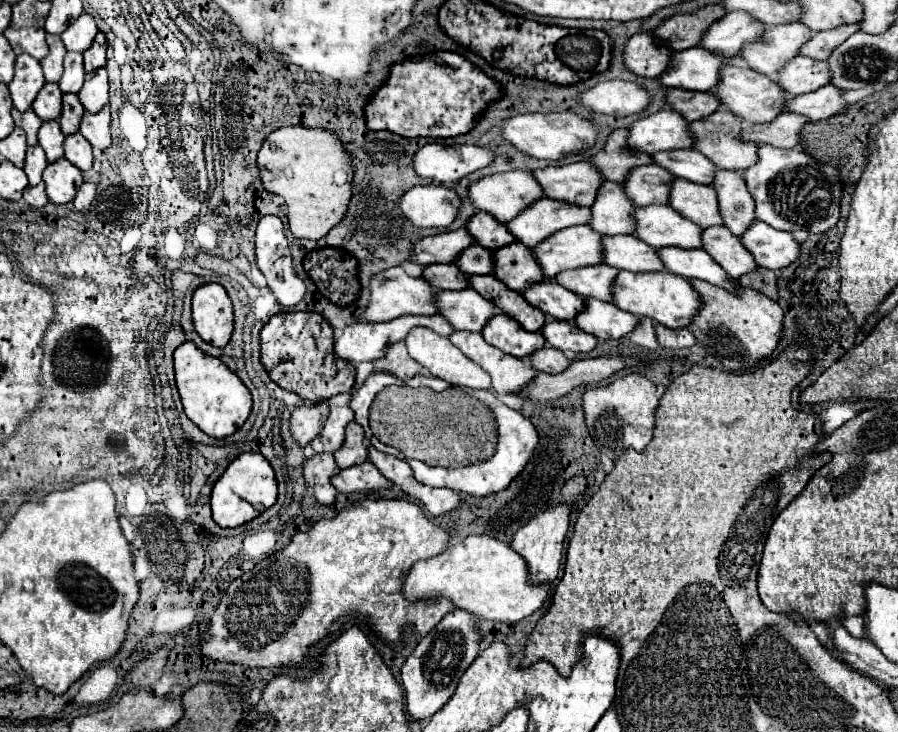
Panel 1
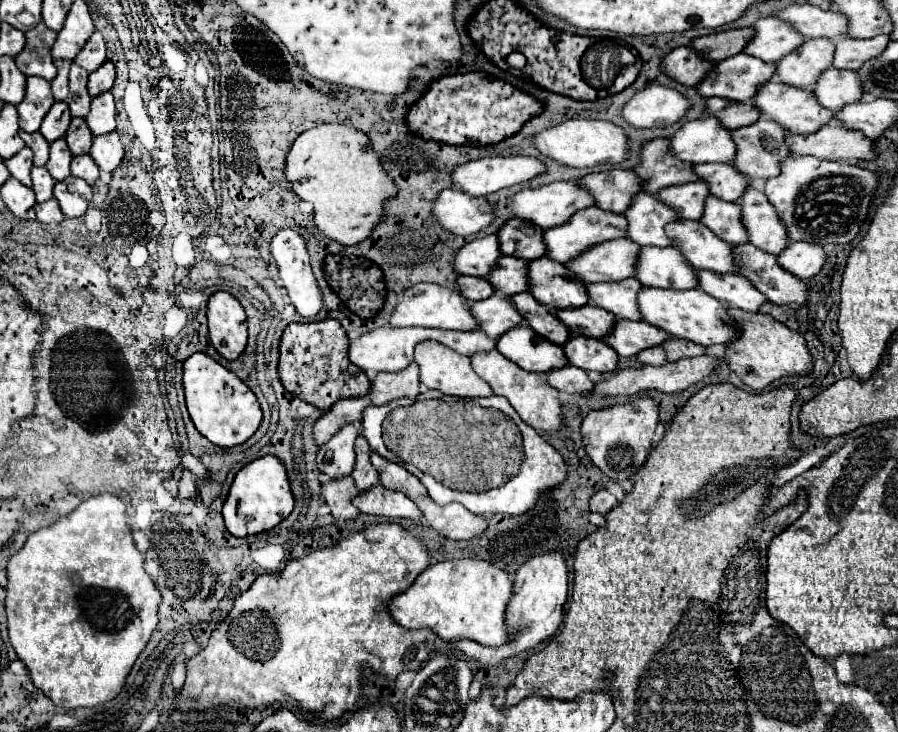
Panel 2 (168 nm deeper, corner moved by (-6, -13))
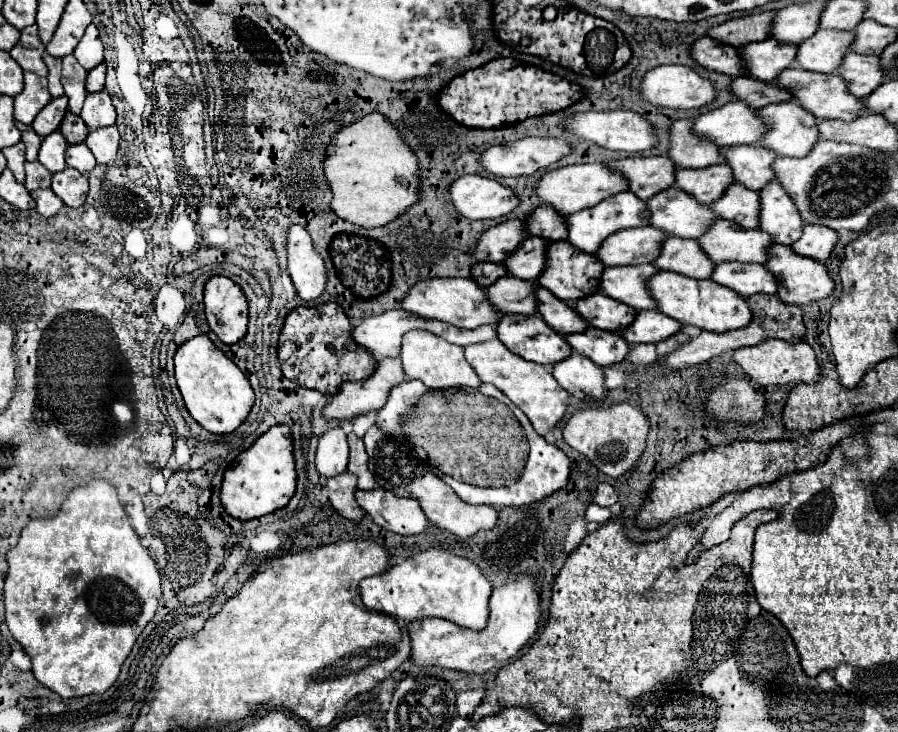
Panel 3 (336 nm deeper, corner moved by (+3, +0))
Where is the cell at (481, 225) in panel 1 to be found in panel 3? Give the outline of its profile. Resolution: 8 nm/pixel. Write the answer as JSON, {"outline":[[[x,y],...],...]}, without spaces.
{"outline":[[[541,206],[529,216],[529,234],[547,240],[567,240],[567,228],[563,228],[563,214],[555,208]]]}

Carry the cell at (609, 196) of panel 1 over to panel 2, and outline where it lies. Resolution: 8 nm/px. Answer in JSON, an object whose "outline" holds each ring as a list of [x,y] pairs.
{"outline":[[[636,193],[630,207],[624,213],[628,227],[626,227],[626,239],[638,243],[638,245],[670,245],[664,225],[678,219],[678,215],[660,203],[656,195],[648,193]]]}

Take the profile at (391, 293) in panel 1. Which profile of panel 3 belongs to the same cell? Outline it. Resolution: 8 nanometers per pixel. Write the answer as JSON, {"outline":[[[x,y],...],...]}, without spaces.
{"outline":[[[433,278],[433,280],[417,282],[409,290],[407,298],[401,302],[401,308],[419,314],[423,318],[433,318],[433,320],[453,324],[463,330],[473,330],[483,324],[497,324],[501,318],[495,306],[487,300],[485,288],[475,284],[475,280],[471,278]]]}

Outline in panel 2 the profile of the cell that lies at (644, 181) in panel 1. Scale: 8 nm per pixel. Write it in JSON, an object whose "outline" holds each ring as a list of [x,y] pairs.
{"outline":[[[700,181],[666,187],[658,193],[658,199],[676,211],[682,219],[698,221],[704,211],[704,199],[708,197],[708,187]]]}

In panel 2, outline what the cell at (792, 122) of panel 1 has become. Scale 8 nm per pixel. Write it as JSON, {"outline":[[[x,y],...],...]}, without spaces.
{"outline":[[[832,119],[824,129],[818,129],[816,133],[798,135],[788,145],[792,155],[812,155],[820,159],[872,159],[874,147],[872,141],[866,139],[858,131],[844,129],[836,119]]]}

